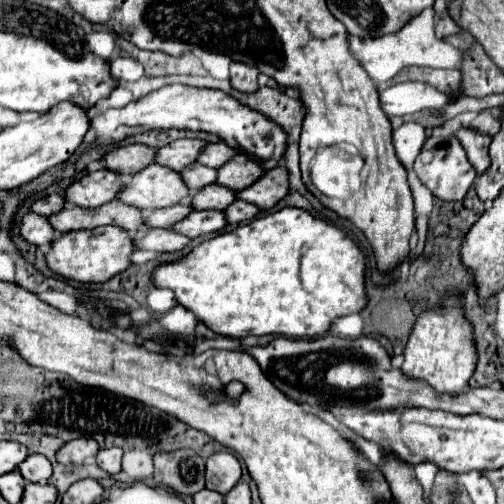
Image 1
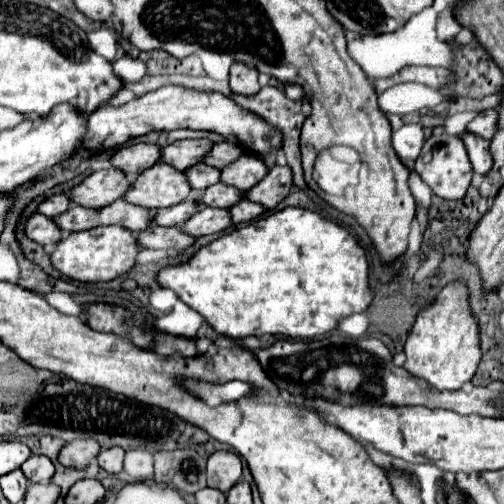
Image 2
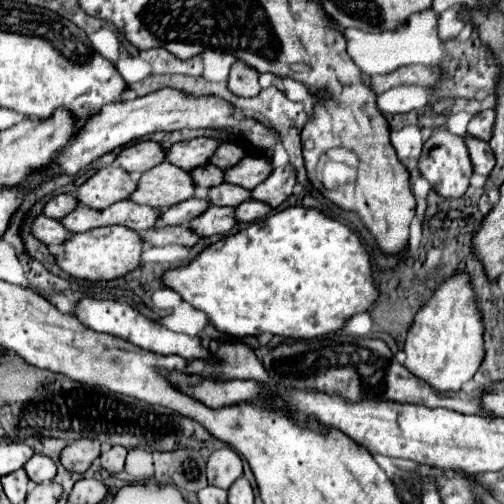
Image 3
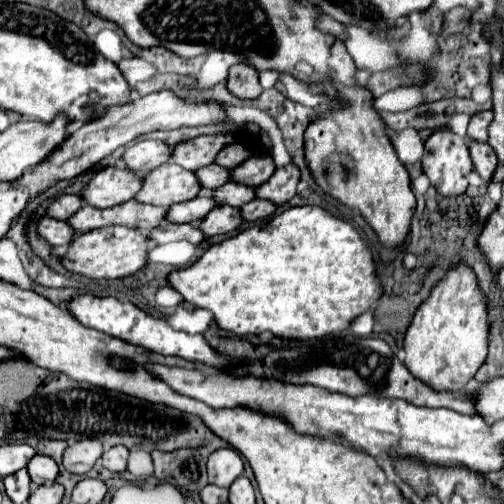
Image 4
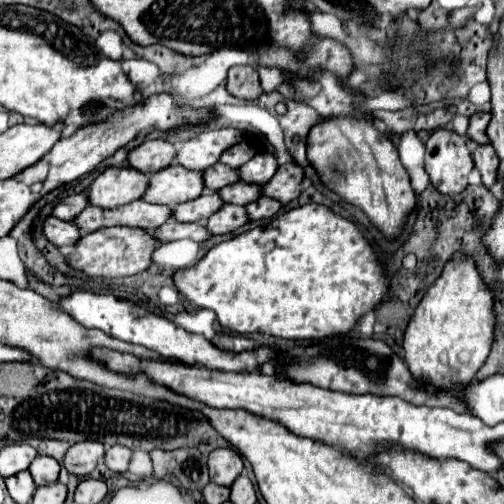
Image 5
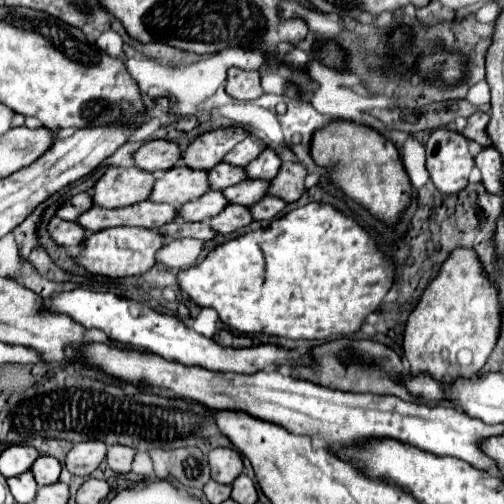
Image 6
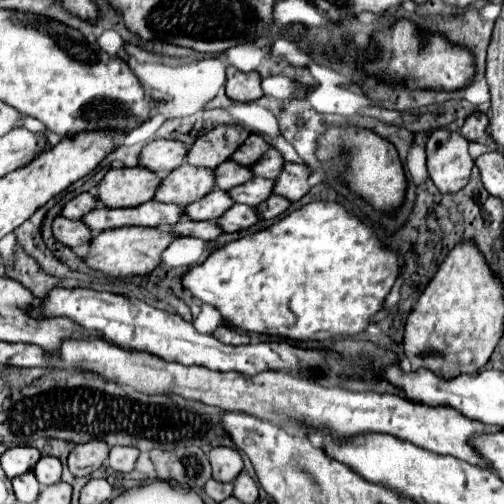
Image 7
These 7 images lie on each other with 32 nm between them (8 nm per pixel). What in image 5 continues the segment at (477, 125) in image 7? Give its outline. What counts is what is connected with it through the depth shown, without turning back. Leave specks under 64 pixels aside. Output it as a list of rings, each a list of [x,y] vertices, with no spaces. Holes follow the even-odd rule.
[[[476,112],[470,116],[470,124],[466,130],[466,136],[478,144],[488,144],[488,136],[486,136],[486,126],[490,122],[490,114],[488,112]]]

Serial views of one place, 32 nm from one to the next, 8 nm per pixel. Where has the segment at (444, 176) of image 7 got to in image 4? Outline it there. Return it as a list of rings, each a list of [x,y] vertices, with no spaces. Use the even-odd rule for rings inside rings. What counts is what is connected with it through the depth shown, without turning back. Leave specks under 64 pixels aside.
[[[446,128],[434,130],[426,140],[422,170],[442,196],[464,194],[468,188],[468,174],[472,172],[466,140]]]

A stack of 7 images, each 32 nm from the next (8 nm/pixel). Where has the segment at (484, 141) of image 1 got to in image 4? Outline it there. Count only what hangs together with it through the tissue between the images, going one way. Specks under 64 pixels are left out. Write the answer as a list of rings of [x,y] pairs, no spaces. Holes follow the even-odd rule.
[[[470,142],[470,154],[474,168],[487,184],[491,182],[493,173],[498,164],[497,156],[488,143]]]

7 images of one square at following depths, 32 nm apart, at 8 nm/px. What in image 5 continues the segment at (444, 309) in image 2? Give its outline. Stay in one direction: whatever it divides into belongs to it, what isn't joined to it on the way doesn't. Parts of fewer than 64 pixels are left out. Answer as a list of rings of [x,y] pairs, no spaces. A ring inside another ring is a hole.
[[[454,256],[410,316],[402,344],[408,370],[416,378],[432,380],[442,390],[468,384],[490,354],[494,328],[494,292],[484,284],[468,256]]]

